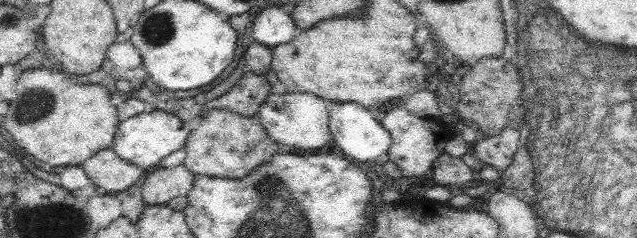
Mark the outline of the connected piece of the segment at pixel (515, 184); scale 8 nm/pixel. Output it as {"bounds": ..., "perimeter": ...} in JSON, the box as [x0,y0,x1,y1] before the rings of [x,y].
{"bounds":[501,147,538,191],"perimeter":[[[520,147],[516,151],[513,163],[503,173],[501,182],[504,182],[503,186],[507,191],[518,188],[526,190],[538,184],[535,178],[534,163],[524,147]]]}

